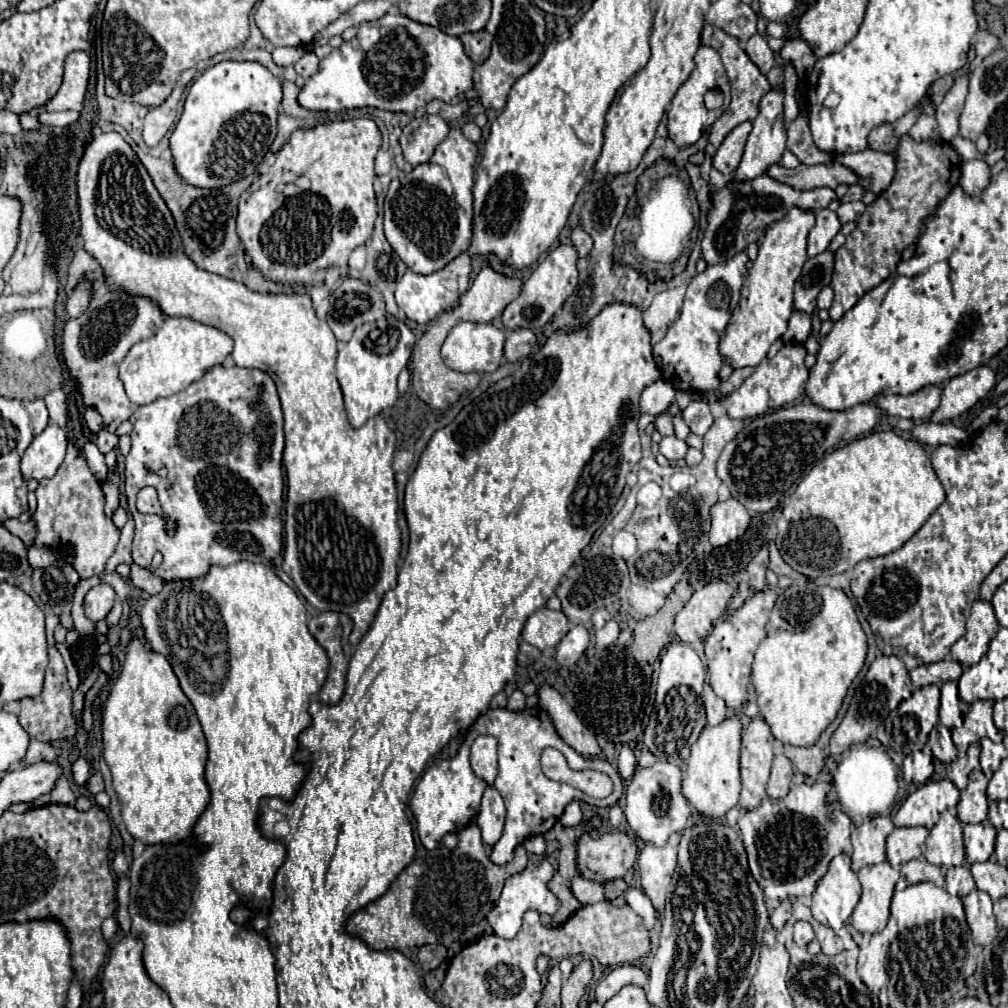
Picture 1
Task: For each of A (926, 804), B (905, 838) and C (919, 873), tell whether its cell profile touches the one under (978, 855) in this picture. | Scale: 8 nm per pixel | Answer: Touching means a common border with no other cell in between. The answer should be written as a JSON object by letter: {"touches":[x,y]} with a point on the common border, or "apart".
{"A":"apart","B":"apart","C":"apart"}

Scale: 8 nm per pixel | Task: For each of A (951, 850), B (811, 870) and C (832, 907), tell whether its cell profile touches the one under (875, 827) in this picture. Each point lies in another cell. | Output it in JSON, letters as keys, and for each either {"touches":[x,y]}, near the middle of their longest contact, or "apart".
{"A":"apart","B":{"touches":[851,846]},"C":{"touches":[850,865]}}

